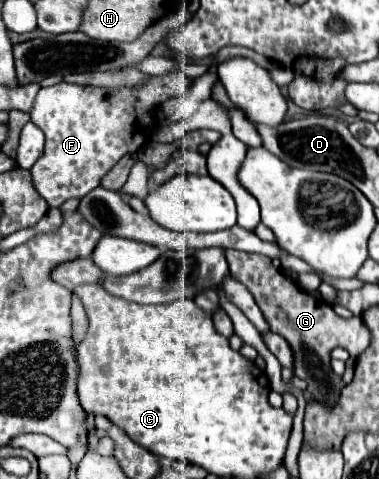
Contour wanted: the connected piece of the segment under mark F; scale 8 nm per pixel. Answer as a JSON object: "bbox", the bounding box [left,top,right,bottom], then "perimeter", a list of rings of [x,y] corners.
{"bbox":[30,70,190,208],"perimeter":[[[182,70],[154,76],[130,92],[82,88],[66,82],[42,88],[30,112],[32,122],[46,134],[44,154],[30,170],[38,194],[54,208],[70,198],[88,194],[122,156],[134,154],[150,140],[154,108],[168,98],[184,96],[188,88],[190,80]]]}

